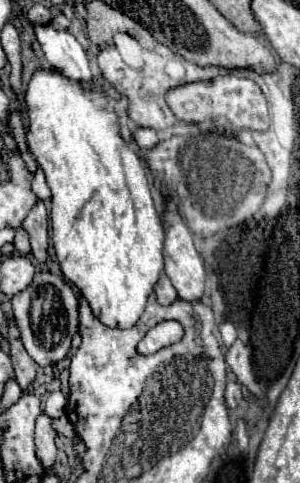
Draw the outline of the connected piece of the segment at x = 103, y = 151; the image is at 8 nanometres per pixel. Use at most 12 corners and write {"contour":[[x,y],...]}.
{"contour":[[38,67],[26,141],[62,273],[128,329],[164,271],[104,91]]}

